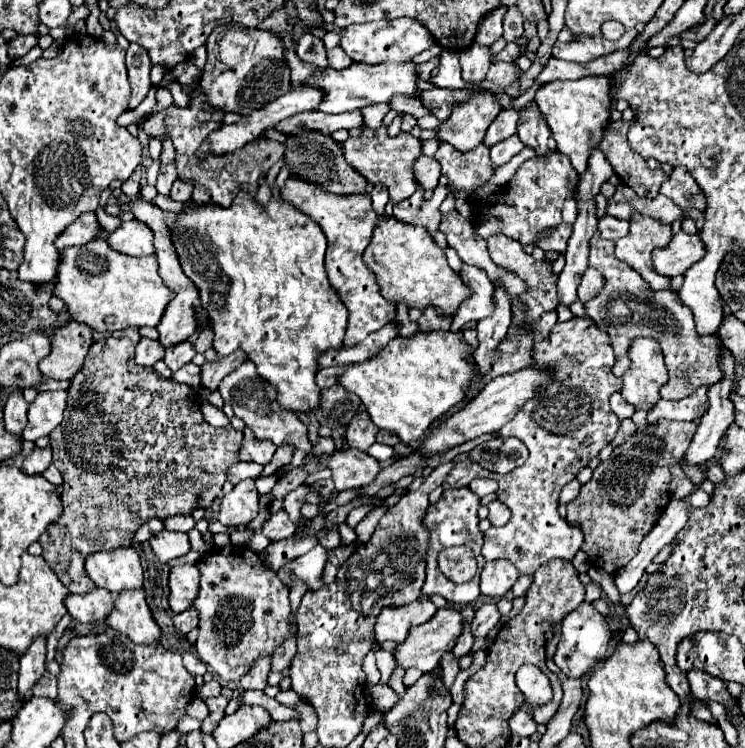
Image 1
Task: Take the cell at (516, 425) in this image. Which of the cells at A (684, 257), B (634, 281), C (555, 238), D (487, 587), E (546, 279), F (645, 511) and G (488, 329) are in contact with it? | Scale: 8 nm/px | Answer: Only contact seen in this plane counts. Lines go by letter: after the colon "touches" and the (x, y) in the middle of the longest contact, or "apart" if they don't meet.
A: apart
B: touches (607, 333)
C: apart
D: touches (508, 562)
E: touches (532, 353)
F: touches (581, 531)
G: apart

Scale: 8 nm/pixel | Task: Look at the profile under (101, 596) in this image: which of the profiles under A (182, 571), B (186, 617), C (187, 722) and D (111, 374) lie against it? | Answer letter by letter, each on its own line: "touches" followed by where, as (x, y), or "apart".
A: apart
B: apart
C: apart
D: touches (83, 593)

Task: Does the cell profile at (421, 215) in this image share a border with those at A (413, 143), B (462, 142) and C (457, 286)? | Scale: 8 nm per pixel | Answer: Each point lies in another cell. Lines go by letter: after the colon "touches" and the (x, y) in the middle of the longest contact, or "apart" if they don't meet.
A: touches (408, 197)
B: apart
C: touches (420, 226)

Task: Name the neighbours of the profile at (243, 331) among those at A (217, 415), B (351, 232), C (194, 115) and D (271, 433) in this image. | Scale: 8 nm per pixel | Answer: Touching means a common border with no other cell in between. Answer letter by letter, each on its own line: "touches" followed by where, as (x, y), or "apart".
A: apart
B: touches (324, 262)
C: touches (220, 205)
D: touches (271, 385)

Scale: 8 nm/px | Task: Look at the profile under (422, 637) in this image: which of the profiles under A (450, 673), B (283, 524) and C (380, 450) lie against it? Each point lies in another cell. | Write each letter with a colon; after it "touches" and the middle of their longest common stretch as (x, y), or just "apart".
A: touches (441, 656)
B: apart
C: apart

